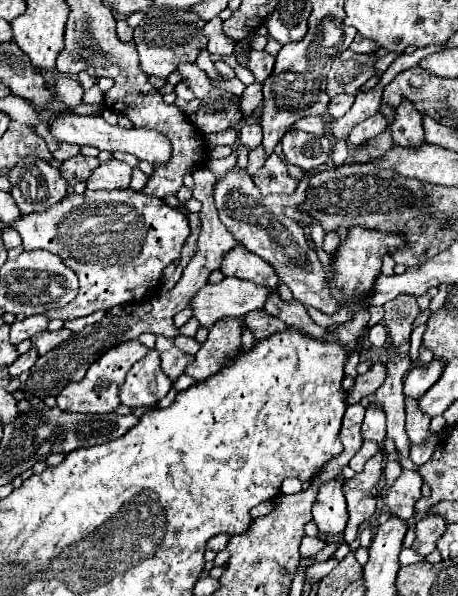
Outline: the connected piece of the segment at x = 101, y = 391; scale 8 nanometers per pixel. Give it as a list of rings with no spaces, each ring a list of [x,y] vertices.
[[[138,340],[120,344],[112,350],[108,350],[106,354],[102,354],[92,368],[86,372],[86,376],[80,382],[68,384],[58,396],[58,408],[62,408],[64,412],[82,412],[82,414],[104,414],[104,412],[114,412],[118,408],[118,388],[124,382],[124,376],[128,372],[128,368],[132,368],[132,364],[136,364],[140,358],[144,358],[148,352],[148,348],[144,344],[140,344]]]

